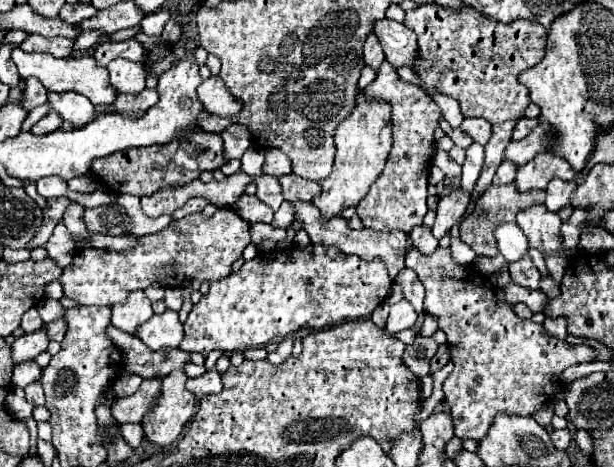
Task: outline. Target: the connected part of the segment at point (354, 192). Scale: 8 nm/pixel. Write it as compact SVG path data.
M359 92L355 96L353 112L345 120L341 120L335 130L335 144L337 144L337 154L335 154L333 172L319 182L323 192L313 202L325 218L337 216L341 210L349 206L357 206L359 200L367 194L369 186L383 172L389 150L393 146L391 104L379 98L367 98L363 92Z

